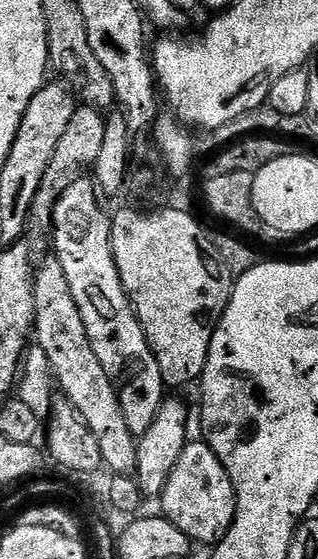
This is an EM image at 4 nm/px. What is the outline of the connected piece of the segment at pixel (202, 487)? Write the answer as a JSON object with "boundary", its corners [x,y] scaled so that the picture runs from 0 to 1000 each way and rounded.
{"boundary":[[[594,791],[572,805],[560,834],[535,848],[509,882],[513,921],[525,923],[560,948],[591,957],[594,966],[667,966],[717,953],[742,918],[736,869],[673,805],[638,791]]]}

